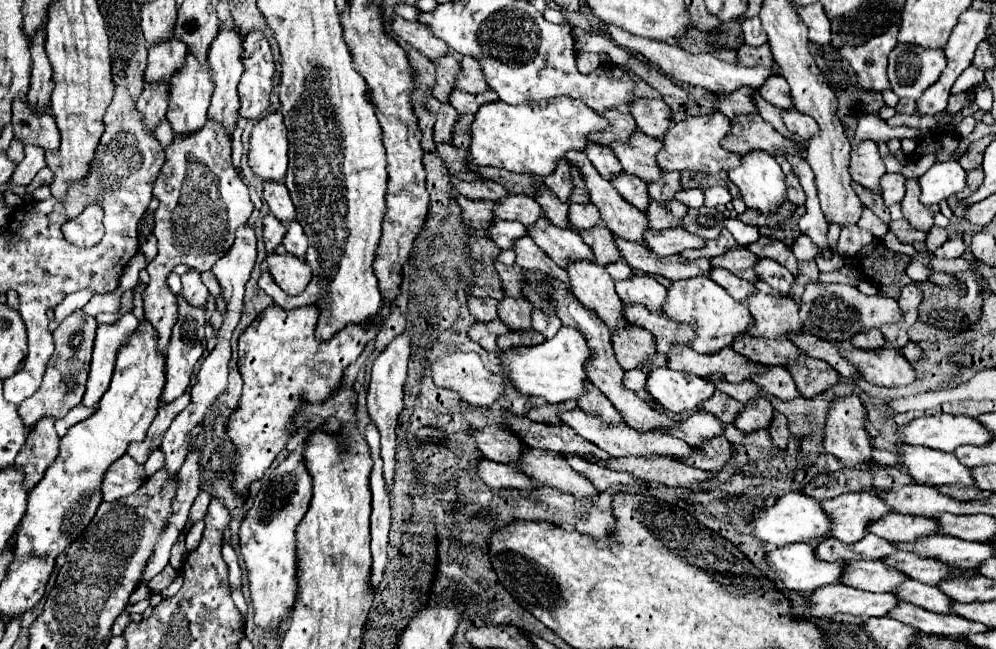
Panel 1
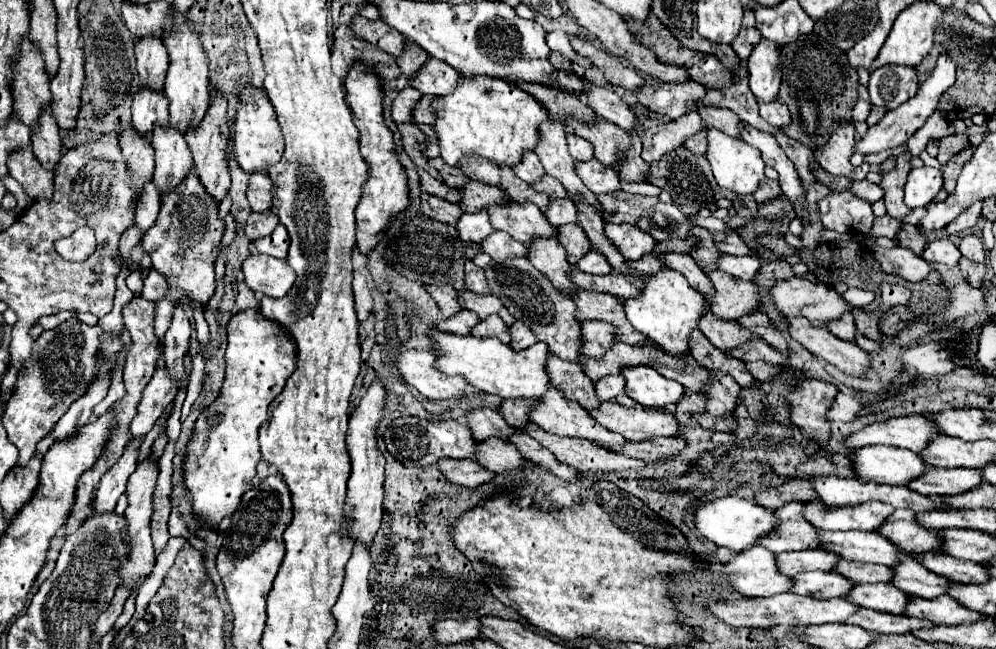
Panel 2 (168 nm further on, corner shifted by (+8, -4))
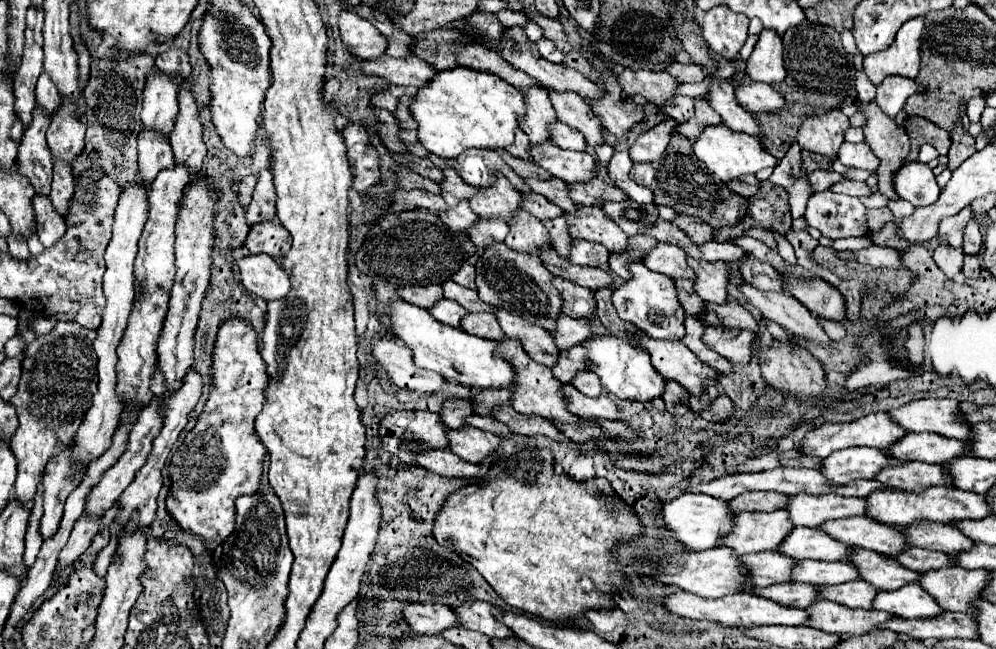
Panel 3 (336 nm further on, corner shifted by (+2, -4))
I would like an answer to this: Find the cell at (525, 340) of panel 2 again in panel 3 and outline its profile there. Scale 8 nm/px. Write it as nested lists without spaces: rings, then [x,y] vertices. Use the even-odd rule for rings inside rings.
[[[503,338],[497,342],[499,344],[499,352],[501,356],[505,356],[505,360],[509,360],[509,364],[513,364],[513,370],[517,372],[517,384],[511,390],[511,406],[525,414],[525,416],[543,416],[543,418],[557,418],[559,422],[569,422],[569,424],[579,424],[581,420],[573,414],[569,414],[567,406],[565,406],[565,398],[561,396],[561,382],[553,378],[551,370],[545,368],[543,364],[537,364],[521,346],[519,340],[511,340],[511,338]]]

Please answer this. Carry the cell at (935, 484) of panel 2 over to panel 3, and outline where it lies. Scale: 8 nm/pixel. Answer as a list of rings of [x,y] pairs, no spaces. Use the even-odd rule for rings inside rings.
[[[909,462],[909,464],[893,464],[877,476],[877,482],[889,484],[899,490],[925,490],[931,486],[953,486],[951,478],[943,474],[943,468],[939,464],[921,464],[921,462]]]

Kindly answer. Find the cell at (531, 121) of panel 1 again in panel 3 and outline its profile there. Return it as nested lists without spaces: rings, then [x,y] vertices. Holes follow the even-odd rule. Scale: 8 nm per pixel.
[[[457,66],[449,70],[441,70],[433,76],[433,80],[423,86],[409,106],[413,120],[417,122],[417,140],[427,148],[429,152],[441,156],[441,158],[457,158],[461,152],[469,148],[505,148],[513,142],[513,132],[519,126],[517,114],[525,112],[523,96],[517,88],[501,80],[499,76],[491,72],[479,72],[473,68]]]

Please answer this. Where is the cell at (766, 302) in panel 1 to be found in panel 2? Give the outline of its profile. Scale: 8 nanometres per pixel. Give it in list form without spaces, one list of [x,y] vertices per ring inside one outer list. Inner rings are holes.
[[[707,272],[715,286],[715,296],[709,298],[711,312],[721,320],[739,320],[751,312],[761,310],[759,286],[755,282],[743,282],[727,272]]]

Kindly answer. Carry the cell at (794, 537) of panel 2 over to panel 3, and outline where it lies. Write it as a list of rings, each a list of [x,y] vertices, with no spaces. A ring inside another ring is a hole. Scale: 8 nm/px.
[[[785,510],[737,512],[733,514],[733,528],[721,538],[721,546],[731,548],[735,556],[777,550],[789,530],[793,530],[793,524]]]

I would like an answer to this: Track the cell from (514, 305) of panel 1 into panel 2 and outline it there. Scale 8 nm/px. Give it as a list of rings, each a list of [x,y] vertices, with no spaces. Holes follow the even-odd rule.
[[[459,292],[459,300],[463,302],[463,306],[467,310],[473,310],[475,314],[479,314],[479,318],[487,318],[491,314],[499,314],[505,324],[513,324],[515,318],[507,312],[507,308],[503,308],[503,302],[497,296],[491,294],[475,294],[475,292]]]

